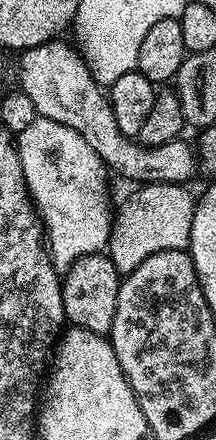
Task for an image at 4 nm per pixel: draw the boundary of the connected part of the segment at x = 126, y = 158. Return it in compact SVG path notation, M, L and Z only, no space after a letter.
M65 40L44 42L24 51L19 58L19 90L29 98L29 105L40 117L75 128L95 148L95 152L110 171L132 184L185 184L199 170L199 154L184 137L158 146L143 146L119 132L115 112L111 112L106 91L93 79L84 57Z

